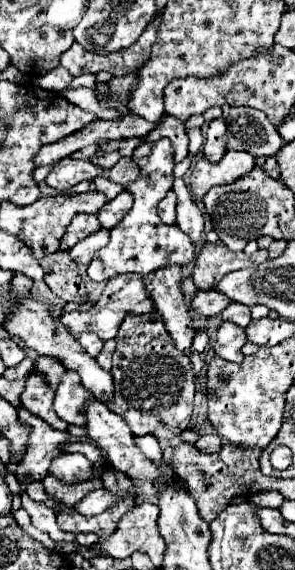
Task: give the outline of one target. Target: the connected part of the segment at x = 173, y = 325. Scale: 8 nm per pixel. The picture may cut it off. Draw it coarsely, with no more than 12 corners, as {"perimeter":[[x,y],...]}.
{"perimeter":[[182,267],[144,279],[154,311],[190,355],[194,329],[180,291]]}

